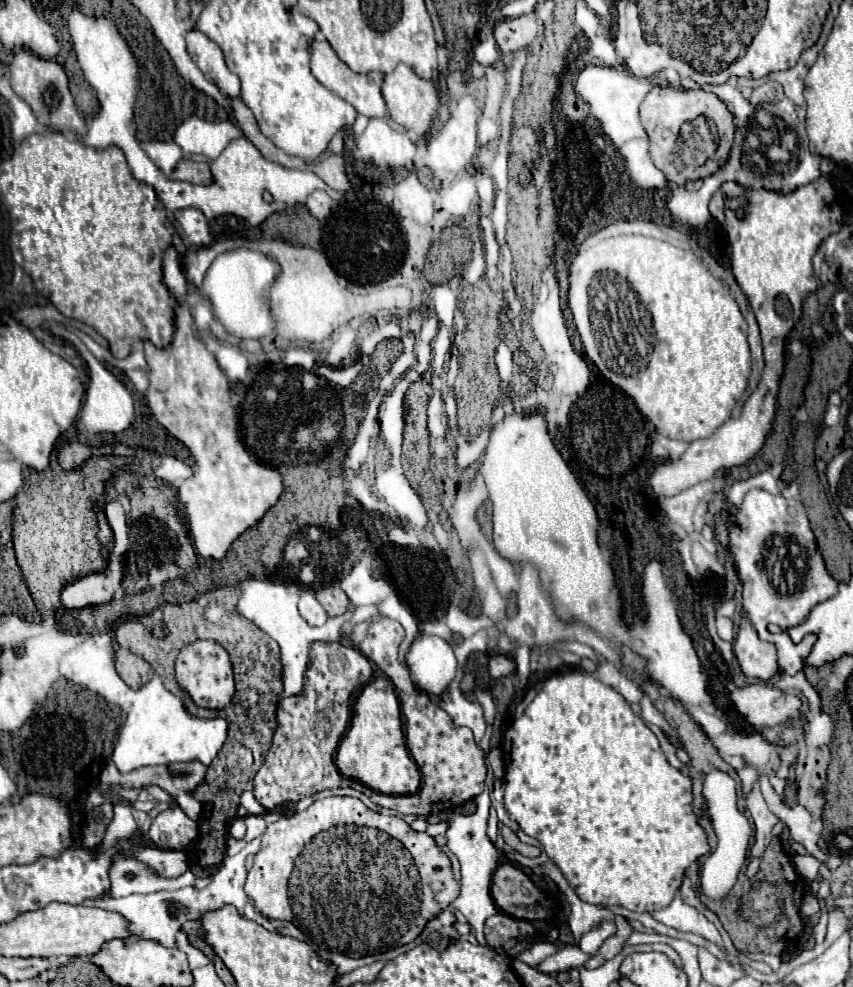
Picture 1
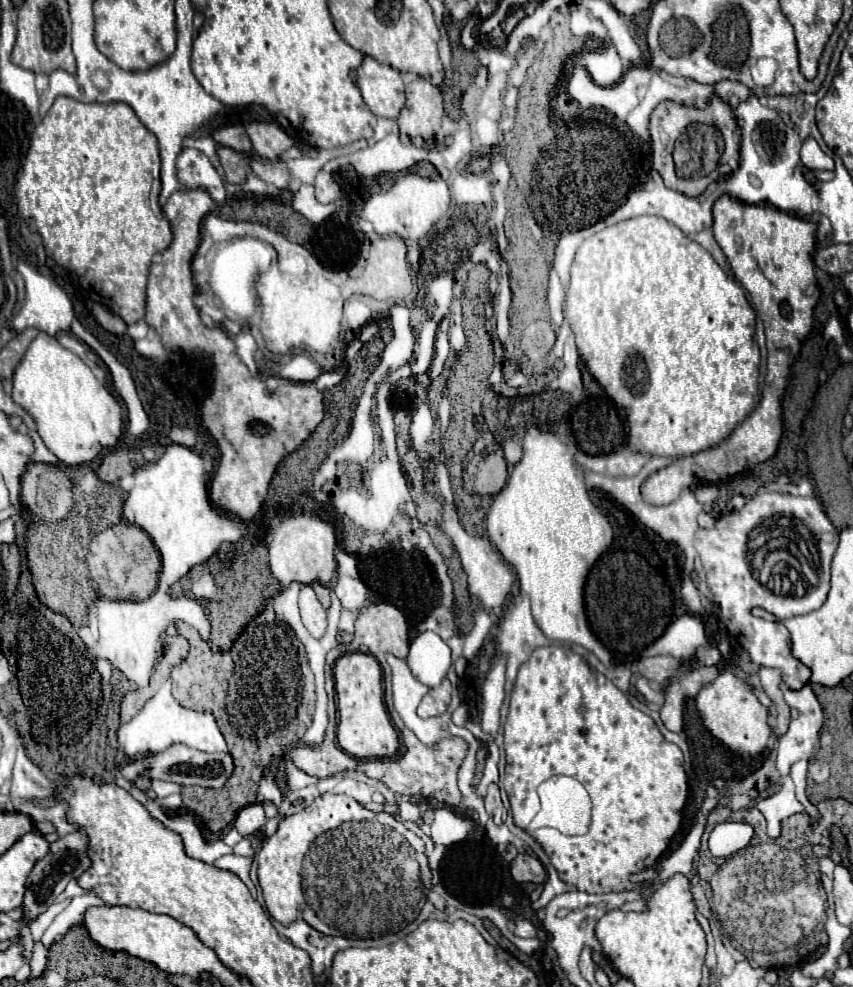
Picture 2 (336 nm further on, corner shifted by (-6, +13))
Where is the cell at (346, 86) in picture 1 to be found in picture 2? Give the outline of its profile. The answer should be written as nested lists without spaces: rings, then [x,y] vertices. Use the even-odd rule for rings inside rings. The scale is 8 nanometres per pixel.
[[[364,57],[360,67],[356,67],[350,77],[374,115],[396,119],[406,101],[404,85],[406,88],[414,77],[420,76],[410,72],[398,73],[390,65],[382,65],[372,57]]]

